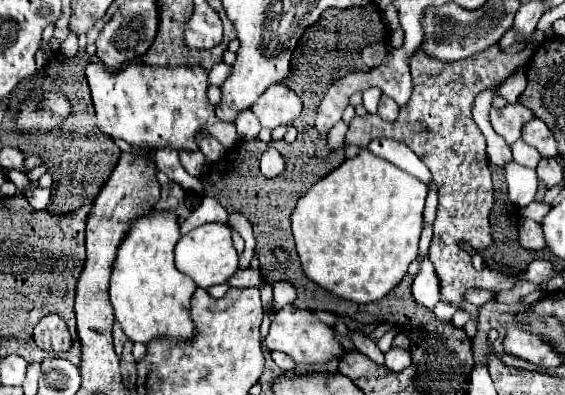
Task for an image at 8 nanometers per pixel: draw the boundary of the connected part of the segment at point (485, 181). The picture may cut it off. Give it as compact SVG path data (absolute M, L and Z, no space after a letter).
M494 45L468 59L442 63L432 55L426 57L426 51L418 47L408 63L414 81L412 97L408 105L400 109L398 119L394 123L384 123L384 119L380 119L378 115L354 117L346 133L346 145L358 147L368 147L368 143L378 137L402 141L426 163L434 177L434 183L438 185L438 213L434 221L434 237L430 243L430 261L434 263L440 277L442 301L450 301L458 305L458 309L466 309L474 319L478 311L470 303L464 303L464 291L470 287L504 291L516 285L516 277L508 277L494 269L476 271L470 263L470 253L460 245L460 237L478 237L472 227L482 227L482 233L488 235L488 219L478 219L482 223L468 223L470 219L466 217L488 217L488 211L492 207L492 181L486 157L486 141L470 111L474 97L480 91L502 83L502 79L508 79L516 69L528 63L530 57L530 47L526 47L522 53L510 55Z

